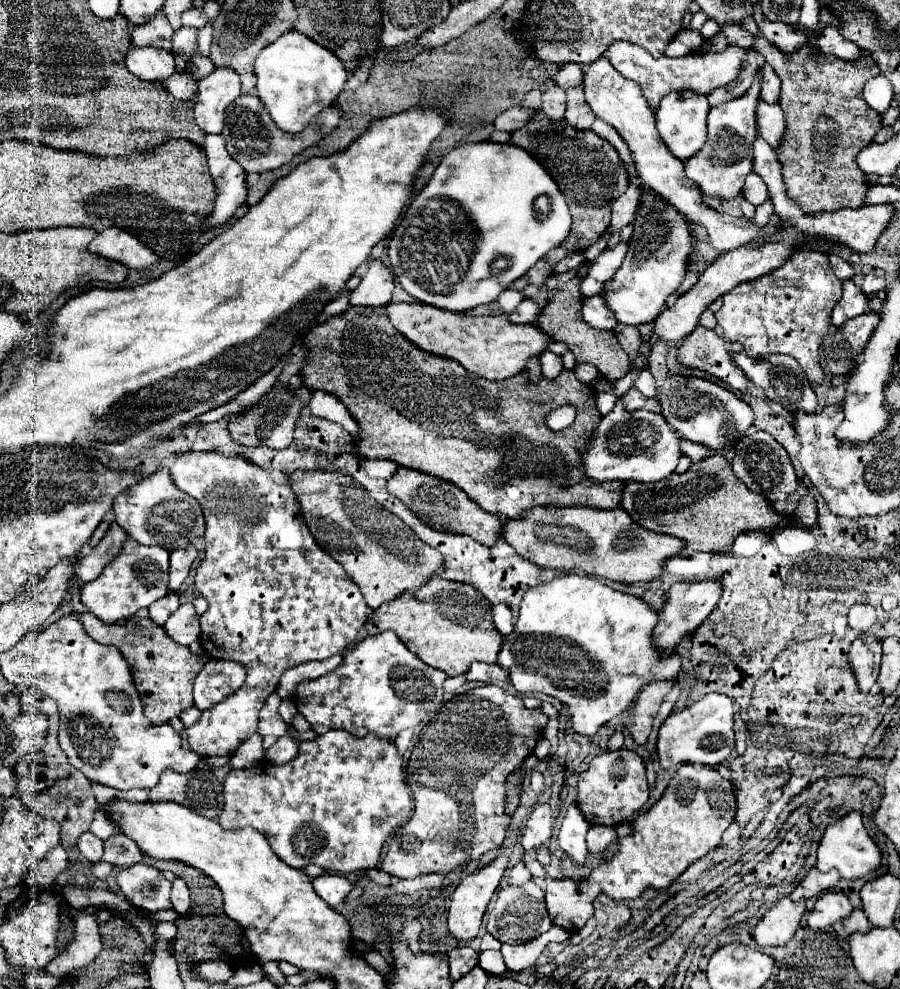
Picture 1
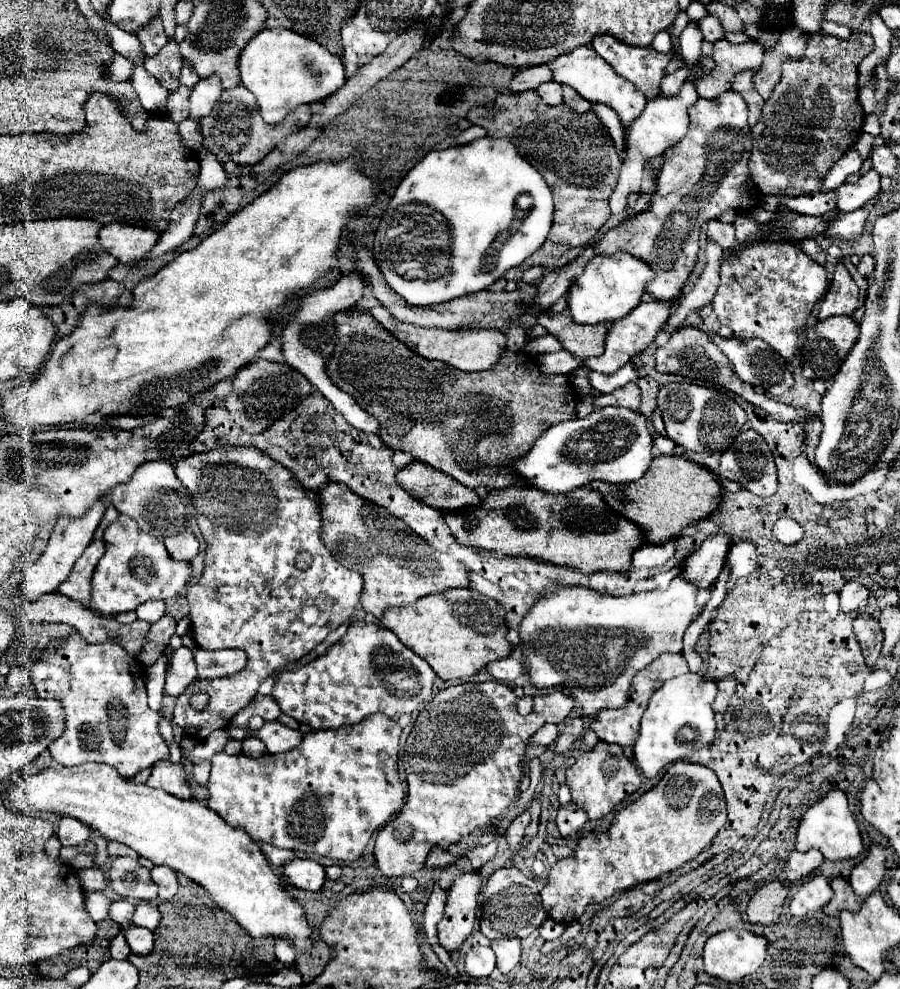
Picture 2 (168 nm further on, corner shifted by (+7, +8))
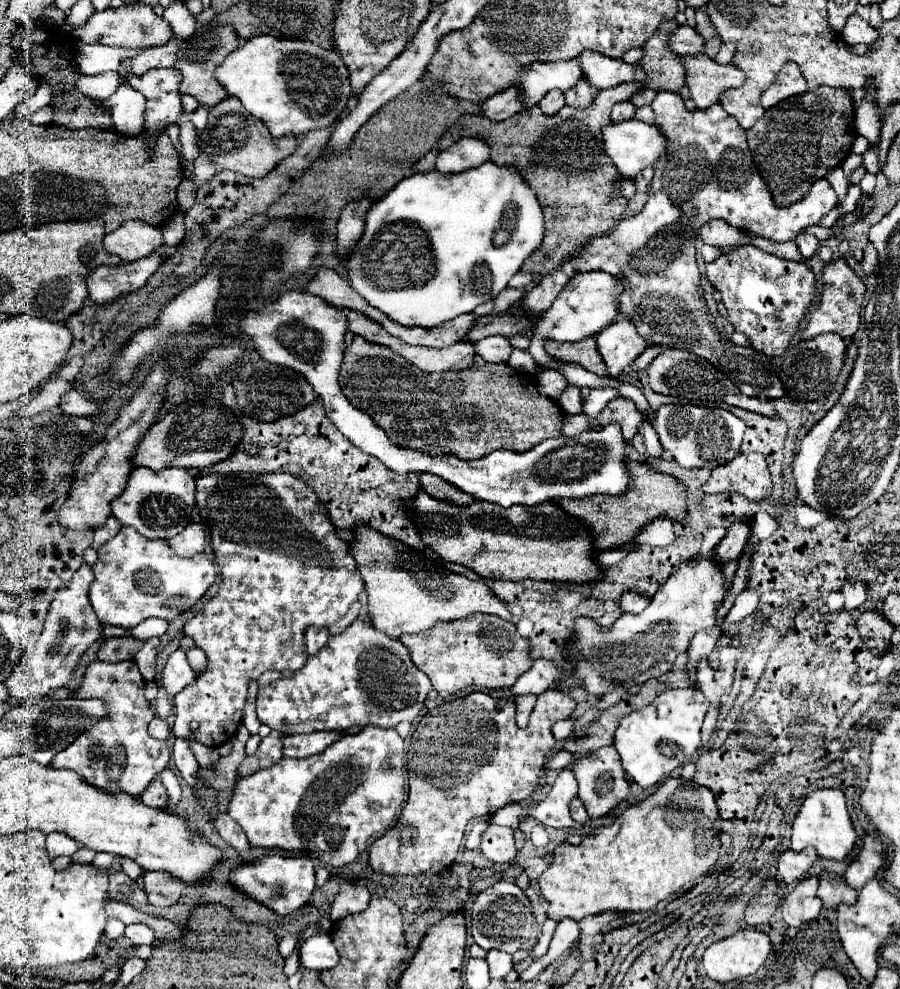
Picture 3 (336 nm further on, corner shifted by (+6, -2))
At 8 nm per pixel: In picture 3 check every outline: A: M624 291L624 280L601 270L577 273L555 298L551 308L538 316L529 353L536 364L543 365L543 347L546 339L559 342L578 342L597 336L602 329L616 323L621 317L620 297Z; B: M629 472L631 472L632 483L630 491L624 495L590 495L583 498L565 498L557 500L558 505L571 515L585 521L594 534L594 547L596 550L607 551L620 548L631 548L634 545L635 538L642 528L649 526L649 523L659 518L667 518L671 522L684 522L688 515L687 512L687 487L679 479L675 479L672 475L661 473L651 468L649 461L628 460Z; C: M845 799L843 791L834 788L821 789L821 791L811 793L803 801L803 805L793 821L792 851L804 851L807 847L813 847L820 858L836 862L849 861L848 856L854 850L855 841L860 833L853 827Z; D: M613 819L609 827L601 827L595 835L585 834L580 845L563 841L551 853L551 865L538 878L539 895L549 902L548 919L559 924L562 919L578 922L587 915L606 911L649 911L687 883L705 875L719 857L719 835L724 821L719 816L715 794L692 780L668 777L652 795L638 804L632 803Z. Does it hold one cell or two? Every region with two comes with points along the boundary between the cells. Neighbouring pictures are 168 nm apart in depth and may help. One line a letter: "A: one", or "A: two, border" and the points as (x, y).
A: one
B: one
C: one
D: one

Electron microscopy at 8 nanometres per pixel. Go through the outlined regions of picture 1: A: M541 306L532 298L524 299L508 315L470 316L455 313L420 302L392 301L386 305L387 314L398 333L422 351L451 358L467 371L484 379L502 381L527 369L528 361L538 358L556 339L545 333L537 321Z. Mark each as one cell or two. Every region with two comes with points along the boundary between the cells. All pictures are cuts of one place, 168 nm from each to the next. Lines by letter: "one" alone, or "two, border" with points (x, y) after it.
A: two, border (508, 316), (507, 318), (513, 323), (527, 322), (536, 324)

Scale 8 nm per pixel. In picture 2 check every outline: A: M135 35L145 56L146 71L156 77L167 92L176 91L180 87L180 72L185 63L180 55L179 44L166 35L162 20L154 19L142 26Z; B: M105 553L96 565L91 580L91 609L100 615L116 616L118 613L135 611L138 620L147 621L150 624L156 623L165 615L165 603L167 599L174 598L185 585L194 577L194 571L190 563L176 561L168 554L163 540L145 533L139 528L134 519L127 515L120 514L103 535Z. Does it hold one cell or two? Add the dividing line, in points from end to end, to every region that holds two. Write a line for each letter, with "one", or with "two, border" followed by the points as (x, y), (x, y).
A: two, border (170, 39), (153, 56), (145, 58)
B: two, border (163, 601), (160, 599), (146, 600), (134, 610)

